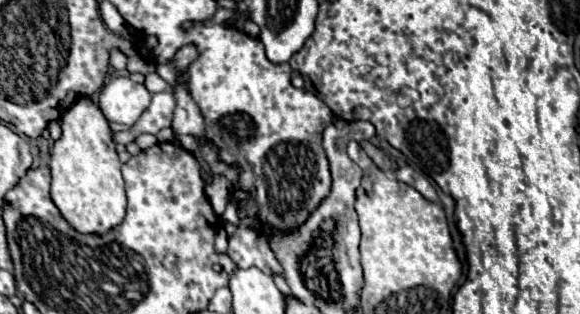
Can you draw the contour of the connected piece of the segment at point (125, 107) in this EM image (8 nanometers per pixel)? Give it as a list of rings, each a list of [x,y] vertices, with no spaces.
[[[127,77],[111,79],[99,93],[99,107],[103,115],[121,125],[133,125],[147,109],[151,93],[145,85],[133,83]]]

